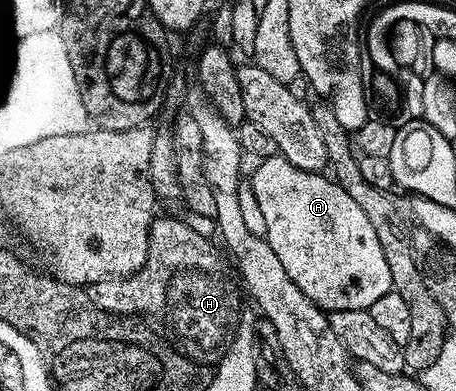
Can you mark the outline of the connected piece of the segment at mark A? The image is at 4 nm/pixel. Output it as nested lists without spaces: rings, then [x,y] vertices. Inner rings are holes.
[[[278,154],[264,158],[258,165],[260,167],[251,176],[249,175],[249,182],[265,216],[265,229],[267,230],[265,238],[267,244],[273,249],[273,253],[277,253],[285,273],[289,273],[289,277],[293,277],[293,285],[297,285],[297,289],[301,289],[301,293],[305,293],[305,297],[309,297],[309,301],[313,301],[322,311],[328,313],[332,311],[366,311],[371,308],[373,301],[377,301],[377,297],[385,297],[385,293],[391,290],[391,278],[389,277],[389,265],[385,262],[385,253],[381,249],[381,241],[377,241],[377,229],[373,229],[373,221],[369,221],[365,209],[361,209],[361,205],[357,205],[357,201],[353,201],[353,197],[349,197],[349,193],[345,193],[342,185],[326,174],[297,169],[297,165],[293,165],[288,159]]]

